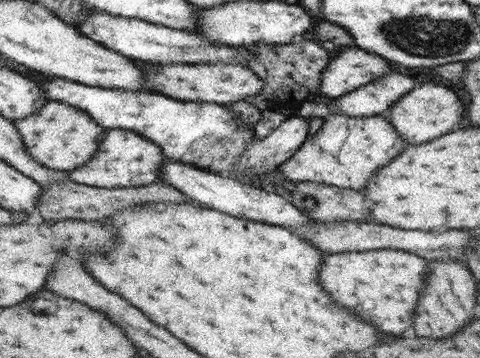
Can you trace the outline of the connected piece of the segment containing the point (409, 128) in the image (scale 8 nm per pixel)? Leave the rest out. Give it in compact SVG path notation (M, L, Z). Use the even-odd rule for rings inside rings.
M426 81L419 82L414 90L398 99L385 117L390 124L394 124L394 128L407 144L424 144L460 126L462 112L462 102L454 92L440 86L440 82Z

